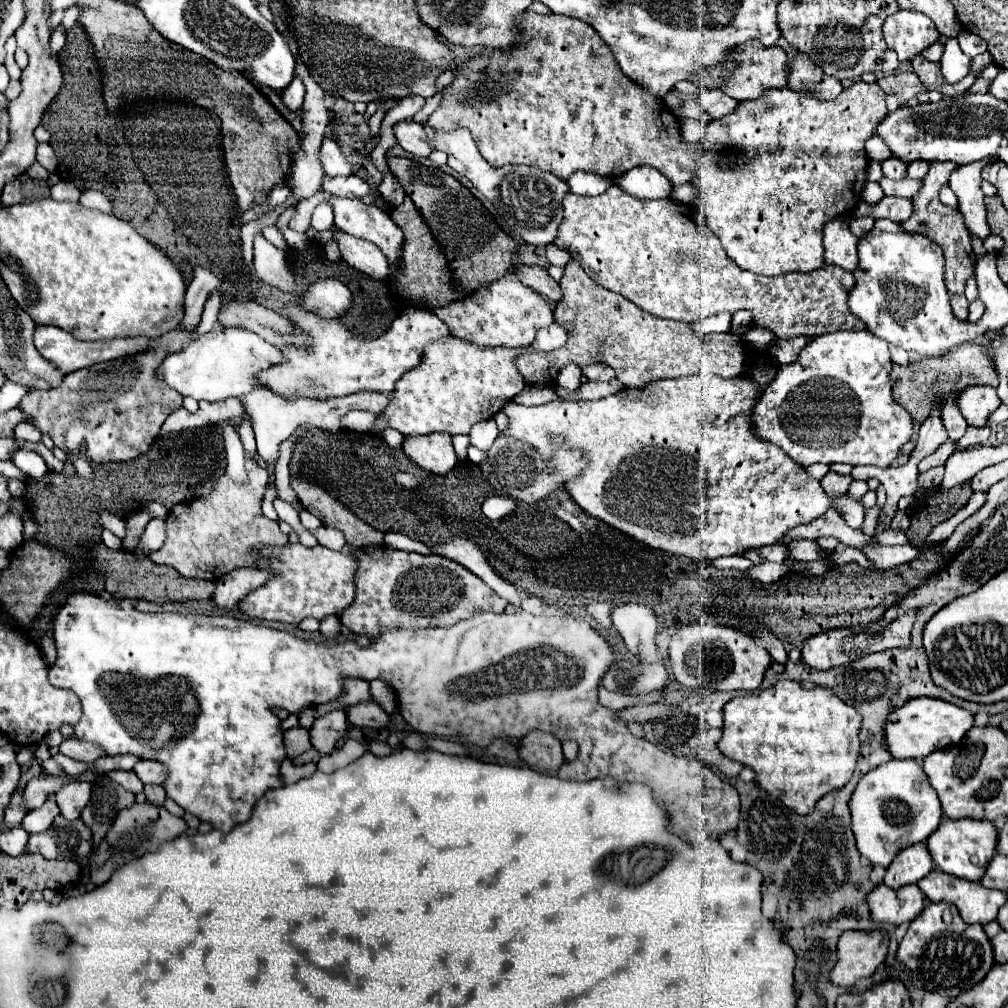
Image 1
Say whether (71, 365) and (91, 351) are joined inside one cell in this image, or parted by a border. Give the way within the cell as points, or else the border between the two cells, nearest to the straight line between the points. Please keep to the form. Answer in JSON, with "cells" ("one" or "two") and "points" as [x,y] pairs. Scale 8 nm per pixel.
{"cells":"one","points":[[78,352]]}

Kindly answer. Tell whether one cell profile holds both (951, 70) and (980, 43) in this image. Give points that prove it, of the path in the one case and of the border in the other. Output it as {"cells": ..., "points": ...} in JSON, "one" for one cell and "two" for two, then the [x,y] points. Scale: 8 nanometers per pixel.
{"cells":"two","points":[[957,38],[960,48],[962,49],[962,52],[964,52],[966,56],[969,56],[973,59]]}

